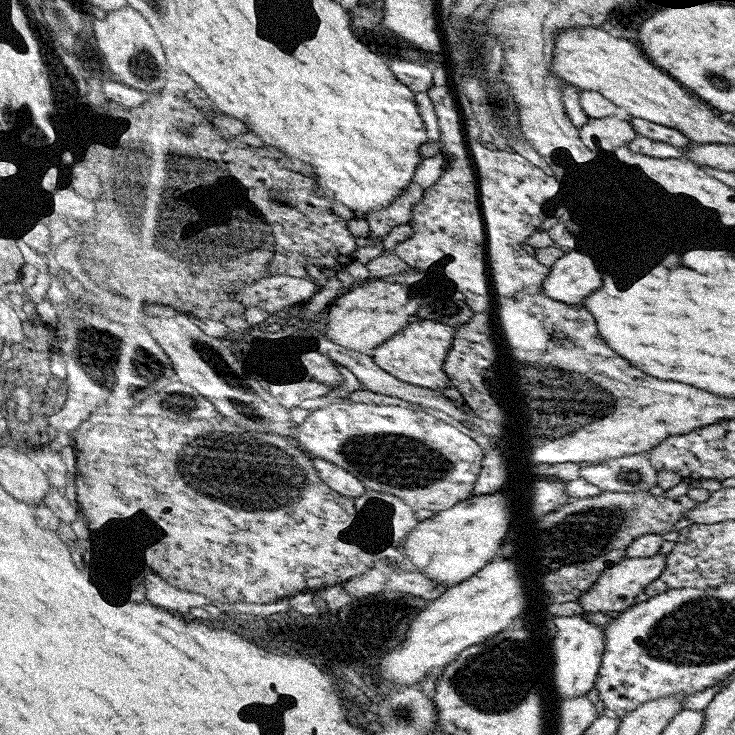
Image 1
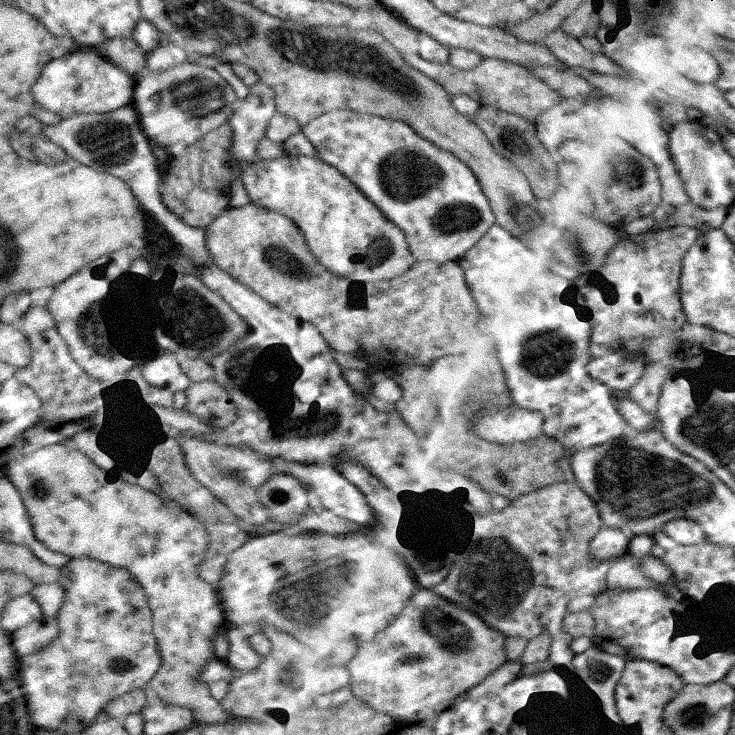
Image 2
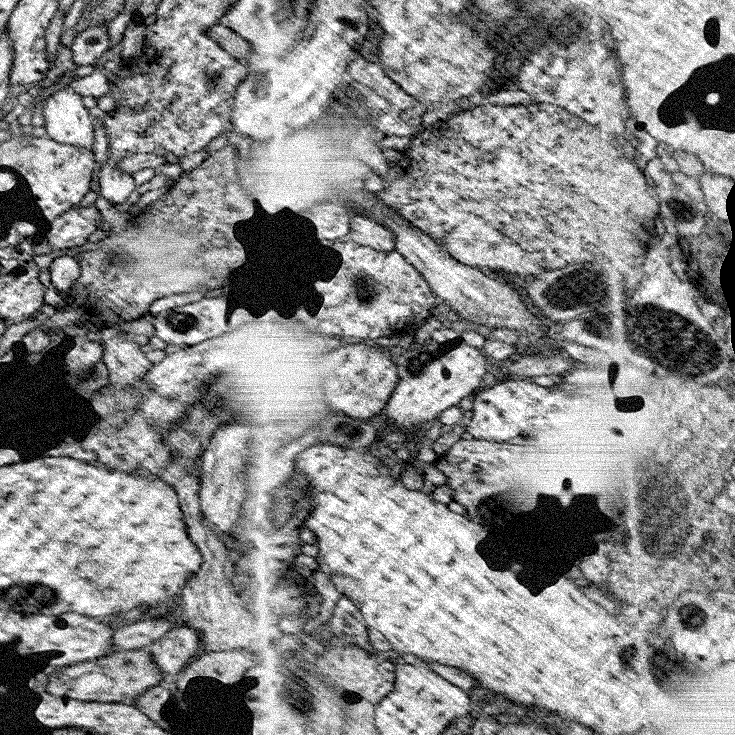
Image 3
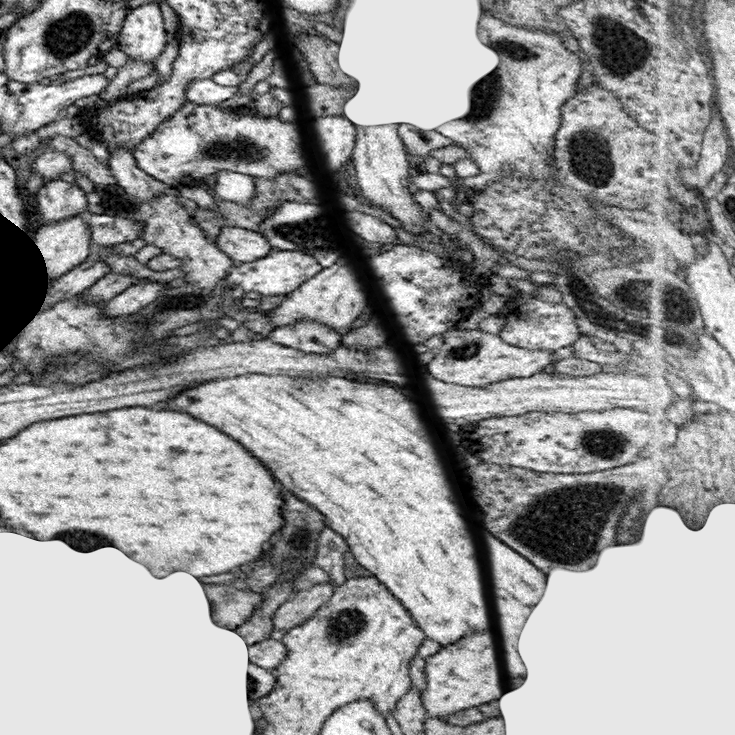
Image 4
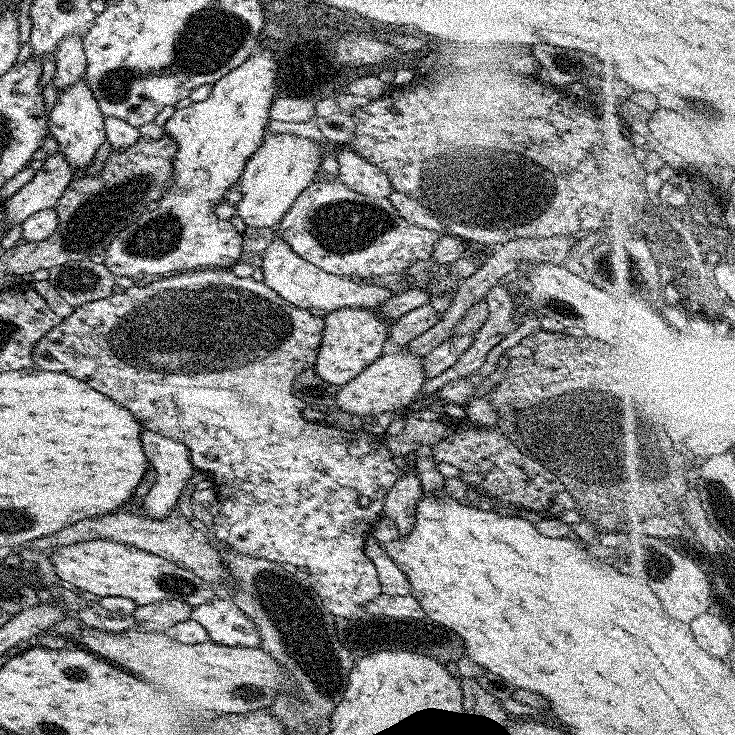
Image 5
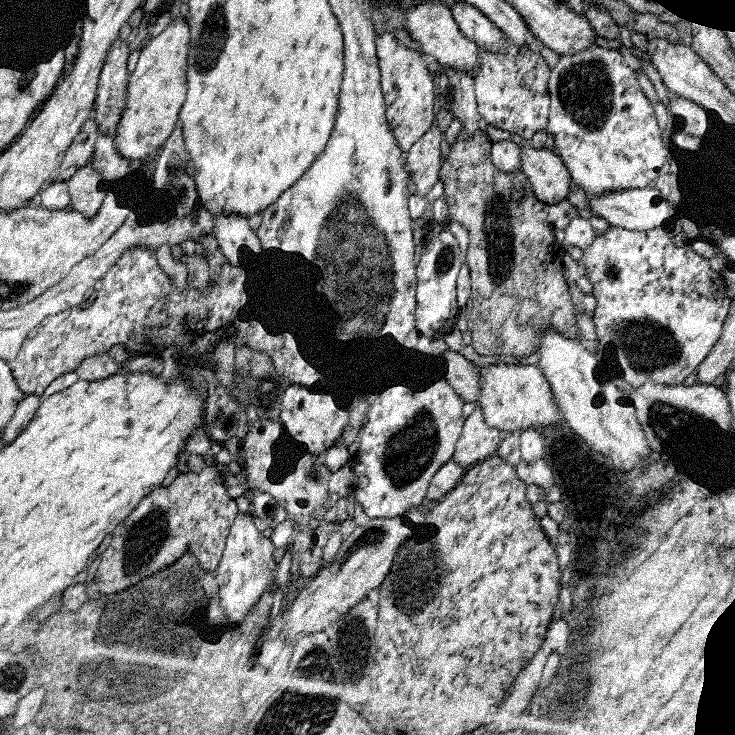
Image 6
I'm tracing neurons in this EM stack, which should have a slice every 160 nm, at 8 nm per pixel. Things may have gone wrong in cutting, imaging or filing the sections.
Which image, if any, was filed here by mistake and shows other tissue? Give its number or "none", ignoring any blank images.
2

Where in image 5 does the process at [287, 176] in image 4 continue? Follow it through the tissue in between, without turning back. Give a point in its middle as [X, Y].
[91, 213]

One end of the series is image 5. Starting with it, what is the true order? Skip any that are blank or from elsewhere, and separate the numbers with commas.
5, 1, 6, 3, 4

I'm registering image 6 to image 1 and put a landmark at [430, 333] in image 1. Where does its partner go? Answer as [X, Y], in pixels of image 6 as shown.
[285, 398]

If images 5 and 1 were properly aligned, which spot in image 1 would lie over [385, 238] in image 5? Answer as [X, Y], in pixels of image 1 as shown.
[367, 441]

